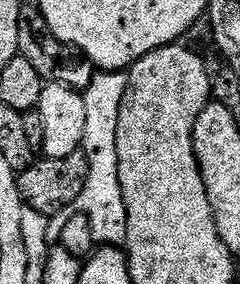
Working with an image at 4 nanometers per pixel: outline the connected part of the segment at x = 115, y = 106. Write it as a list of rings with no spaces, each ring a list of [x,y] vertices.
[[[98,71],[82,93],[84,139],[81,152],[88,159],[88,183],[84,183],[84,191],[80,191],[76,209],[85,215],[88,223],[92,223],[92,235],[102,247],[125,246],[128,235],[128,211],[120,187],[120,159],[116,159],[116,123],[120,123],[120,107],[129,86],[130,78],[125,72]]]

